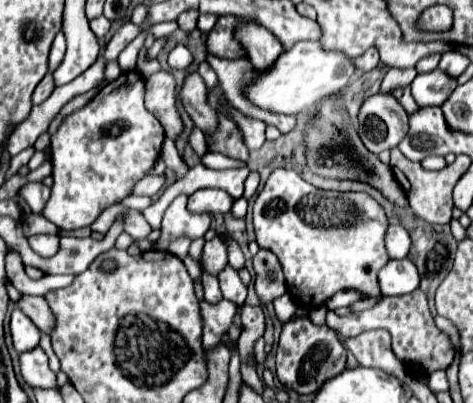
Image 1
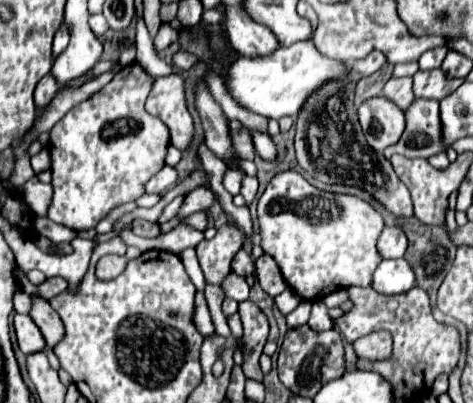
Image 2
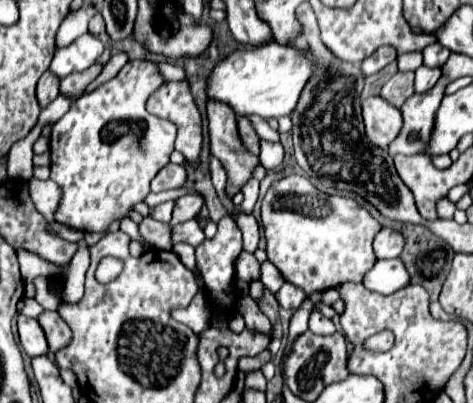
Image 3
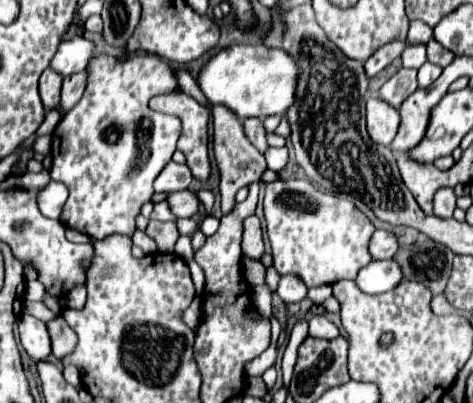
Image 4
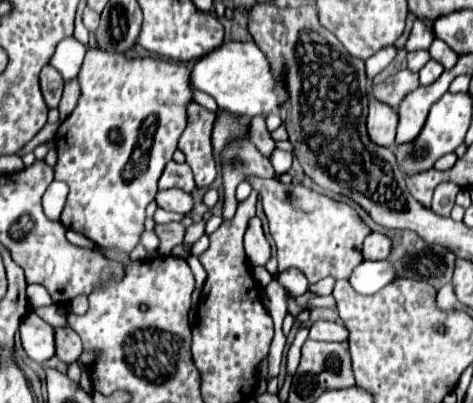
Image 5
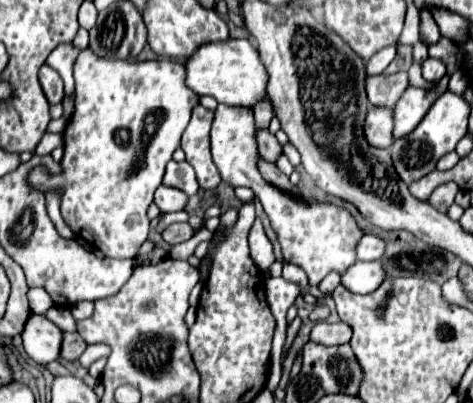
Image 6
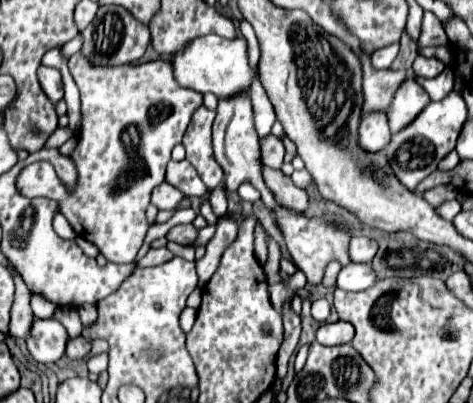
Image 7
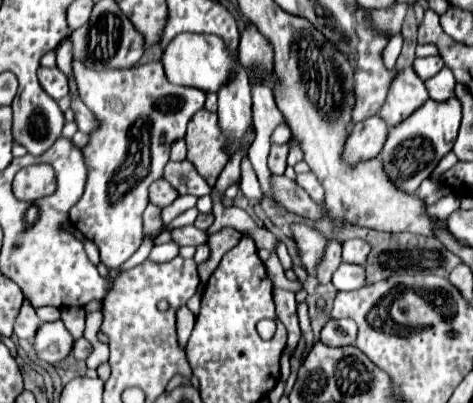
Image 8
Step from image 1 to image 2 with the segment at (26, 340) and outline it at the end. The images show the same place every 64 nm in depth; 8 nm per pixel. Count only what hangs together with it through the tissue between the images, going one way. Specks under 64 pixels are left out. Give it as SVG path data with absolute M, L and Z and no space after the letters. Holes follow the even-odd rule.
M14 314L14 330L16 330L18 348L24 354L32 354L32 352L38 352L44 348L46 342L42 342L42 332L30 316Z

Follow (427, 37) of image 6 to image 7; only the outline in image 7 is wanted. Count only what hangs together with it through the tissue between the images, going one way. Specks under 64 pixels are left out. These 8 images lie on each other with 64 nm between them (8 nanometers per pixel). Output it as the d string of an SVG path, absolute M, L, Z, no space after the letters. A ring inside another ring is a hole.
M424 12L424 20L422 20L422 32L420 32L420 40L418 44L424 46L440 46L440 44L448 44L448 36L440 24L440 20L436 20L436 16L432 16L432 12Z

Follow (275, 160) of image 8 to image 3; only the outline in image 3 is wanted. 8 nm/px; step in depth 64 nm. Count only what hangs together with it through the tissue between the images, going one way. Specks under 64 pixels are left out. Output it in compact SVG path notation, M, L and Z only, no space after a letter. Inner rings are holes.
M238 116L238 120L236 120L236 122L238 122L238 134L240 134L240 140L242 140L244 148L246 148L250 154L258 156L258 152L260 152L258 136L256 136L256 132L252 130L250 122L248 122L246 118L242 118L242 116Z

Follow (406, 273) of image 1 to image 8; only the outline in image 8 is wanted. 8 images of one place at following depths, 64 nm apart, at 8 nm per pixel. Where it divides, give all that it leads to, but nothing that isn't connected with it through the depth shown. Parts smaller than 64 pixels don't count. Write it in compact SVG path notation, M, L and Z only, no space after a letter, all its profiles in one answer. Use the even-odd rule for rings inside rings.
M344 262L336 270L332 284L336 286L336 290L358 290L366 284L366 270L364 270L364 266Z

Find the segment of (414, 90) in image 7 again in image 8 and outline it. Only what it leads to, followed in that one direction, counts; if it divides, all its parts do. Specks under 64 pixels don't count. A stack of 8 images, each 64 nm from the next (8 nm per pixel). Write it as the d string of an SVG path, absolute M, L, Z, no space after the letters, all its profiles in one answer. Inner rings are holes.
M412 68L398 72L392 88L388 92L388 100L380 110L380 118L392 128L404 122L416 108L420 108L428 100L428 92L424 82L416 76Z

